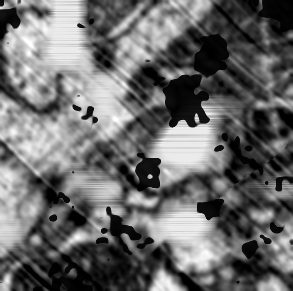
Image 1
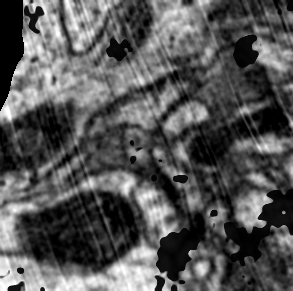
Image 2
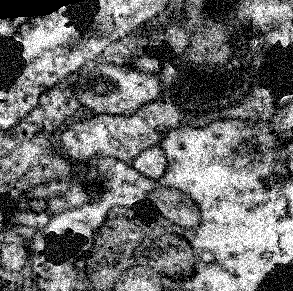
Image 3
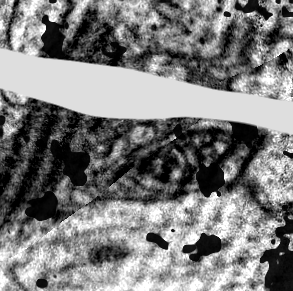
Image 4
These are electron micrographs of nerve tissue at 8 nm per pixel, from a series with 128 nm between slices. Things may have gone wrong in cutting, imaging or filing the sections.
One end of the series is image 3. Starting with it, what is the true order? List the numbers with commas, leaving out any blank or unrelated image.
3, 1, 2, 4

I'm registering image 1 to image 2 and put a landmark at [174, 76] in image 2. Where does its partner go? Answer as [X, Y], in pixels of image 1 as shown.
[149, 118]

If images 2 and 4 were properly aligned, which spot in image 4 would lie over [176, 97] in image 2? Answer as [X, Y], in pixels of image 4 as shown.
[130, 137]

